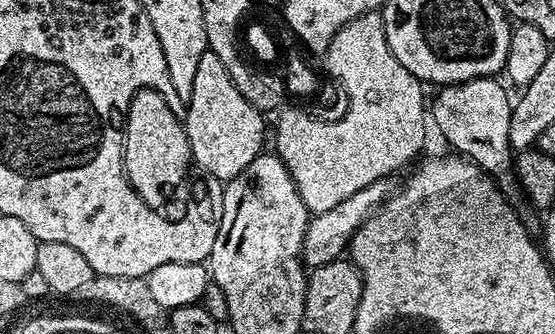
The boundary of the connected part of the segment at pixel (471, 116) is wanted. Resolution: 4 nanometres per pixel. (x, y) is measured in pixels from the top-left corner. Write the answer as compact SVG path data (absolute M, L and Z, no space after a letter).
M479 77L473 81L464 81L461 85L441 88L437 92L440 94L436 97L436 125L450 144L461 145L461 149L458 149L459 156L479 165L500 186L501 193L509 202L516 203L516 200L521 200L522 190L520 182L516 180L514 148L510 141L510 119L513 107L508 102L509 90L500 86L498 82L499 80L496 79Z

